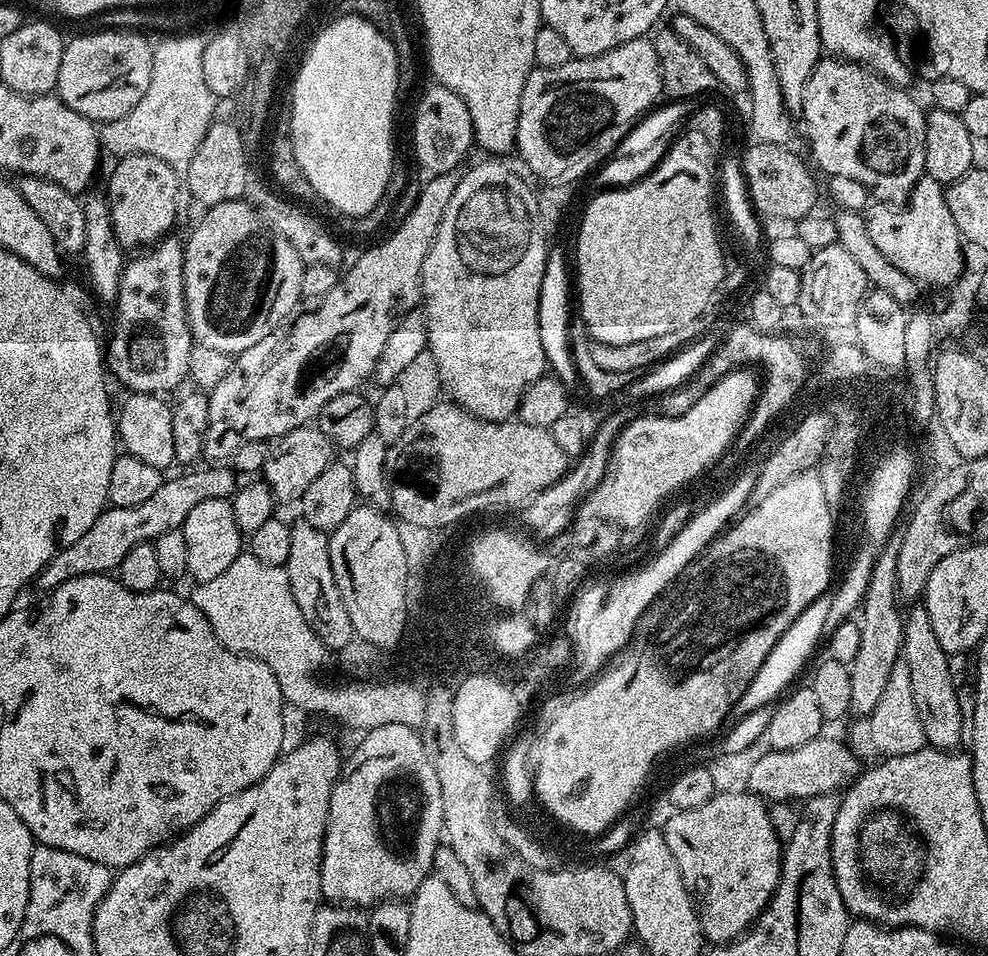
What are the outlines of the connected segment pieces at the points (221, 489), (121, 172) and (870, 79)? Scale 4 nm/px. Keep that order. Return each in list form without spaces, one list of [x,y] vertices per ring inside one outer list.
[[[204,466],[195,470],[188,470],[185,476],[176,476],[165,479],[162,486],[146,502],[139,506],[122,506],[114,508],[105,507],[100,517],[74,542],[74,546],[66,546],[60,549],[60,553],[43,568],[34,581],[35,587],[41,588],[41,593],[47,594],[53,588],[62,586],[62,582],[70,582],[75,576],[86,574],[112,574],[119,569],[122,558],[134,550],[134,546],[155,542],[162,534],[170,534],[175,528],[183,529],[186,522],[186,514],[198,506],[198,502],[206,502],[210,498],[222,498],[231,500],[238,487],[238,476],[228,466]]]
[[[130,154],[119,157],[115,161],[116,169],[108,180],[106,195],[110,206],[110,218],[114,226],[116,240],[125,250],[144,250],[153,244],[157,244],[165,236],[173,231],[172,223],[176,220],[176,203],[182,196],[181,177],[162,158],[154,158],[154,154]]]
[[[821,58],[810,74],[810,82],[806,82],[806,94],[799,113],[808,131],[808,144],[817,164],[815,167],[820,167],[825,177],[841,176],[862,182],[862,186],[866,186],[868,193],[877,201],[893,206],[903,205],[916,183],[926,174],[924,163],[928,125],[925,109],[920,109],[919,102],[904,91],[908,90],[883,80],[863,64],[839,58]]]

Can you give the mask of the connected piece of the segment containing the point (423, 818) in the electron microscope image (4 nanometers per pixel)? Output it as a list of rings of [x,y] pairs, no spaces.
[[[383,724],[377,728],[371,728],[363,733],[360,745],[352,752],[352,757],[343,761],[340,769],[340,778],[337,780],[334,790],[330,794],[330,810],[328,821],[324,831],[324,853],[320,863],[320,887],[321,897],[325,901],[341,906],[375,906],[386,900],[411,897],[418,890],[423,880],[429,879],[435,862],[435,850],[442,844],[444,836],[444,815],[442,814],[442,788],[438,786],[438,777],[434,774],[434,766],[428,760],[424,749],[424,743],[420,740],[419,731],[416,728],[407,728],[404,724]]]

